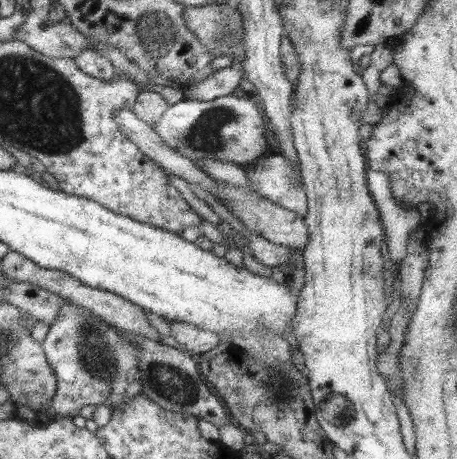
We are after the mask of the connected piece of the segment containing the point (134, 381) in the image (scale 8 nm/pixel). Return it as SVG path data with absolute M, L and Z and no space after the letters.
M65 299L65 304L61 306L56 319L49 325L49 331L41 346L44 356L49 356L49 364L53 364L53 373L57 372L56 395L52 397L51 404L48 404L49 409L44 410L51 419L72 418L78 415L81 408L88 406L105 405L113 410L120 410L143 392L138 368L139 348L129 345L120 334L117 334L113 326L105 324L88 309L73 304L70 299Z

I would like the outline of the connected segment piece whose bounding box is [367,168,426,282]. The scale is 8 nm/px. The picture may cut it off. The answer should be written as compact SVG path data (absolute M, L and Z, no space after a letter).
M367 170L367 188L373 194L375 206L379 210L383 228L385 228L385 246L390 261L394 264L393 282L399 277L399 265L405 256L402 248L406 244L411 229L426 218L417 208L405 211L401 206L395 205L390 189L384 183L387 176L377 170Z

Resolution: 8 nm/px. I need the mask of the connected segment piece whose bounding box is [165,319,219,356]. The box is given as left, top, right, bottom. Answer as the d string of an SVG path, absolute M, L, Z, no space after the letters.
M169 319L165 320L169 325L171 337L185 348L186 353L203 355L219 343L218 334L203 330L199 326L193 326L185 321Z

